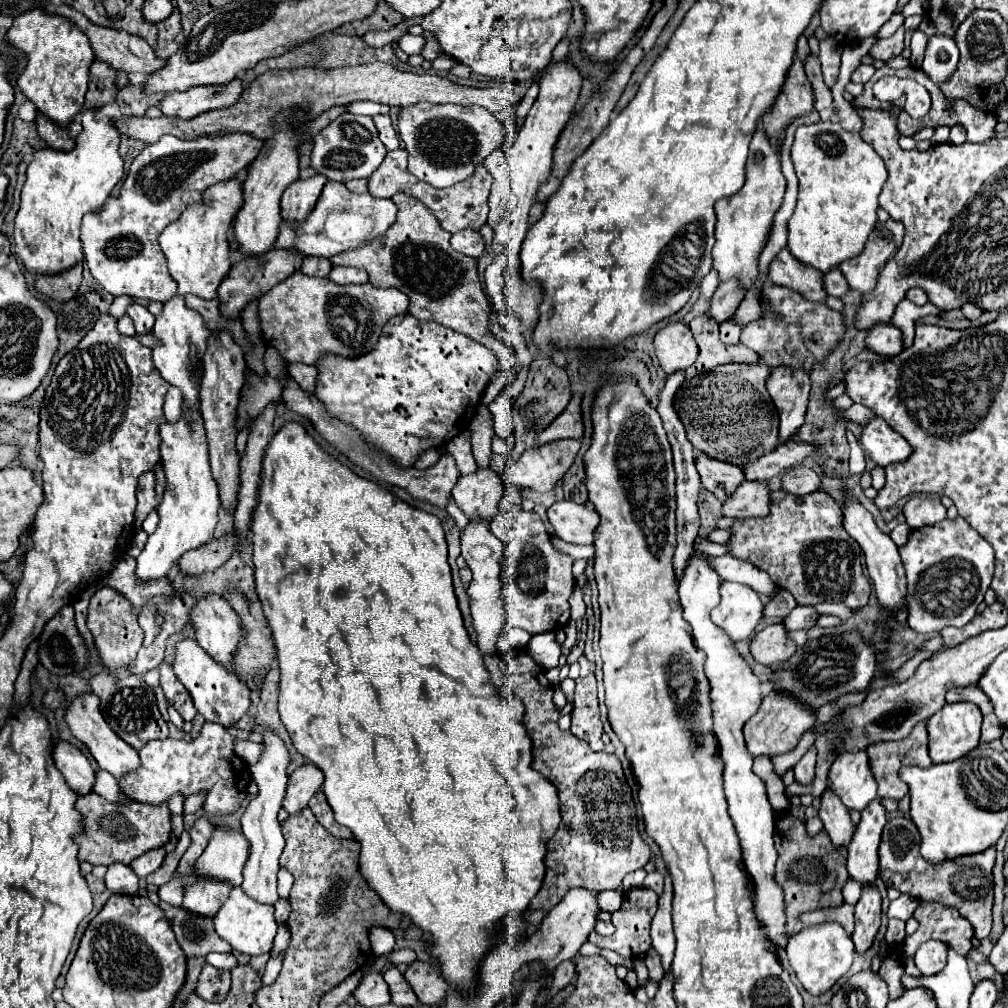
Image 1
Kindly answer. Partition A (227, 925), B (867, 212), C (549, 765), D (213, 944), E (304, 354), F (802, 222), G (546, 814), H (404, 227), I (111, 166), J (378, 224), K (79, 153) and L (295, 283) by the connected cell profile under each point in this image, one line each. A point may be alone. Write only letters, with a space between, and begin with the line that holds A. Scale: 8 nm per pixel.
A
B F
C
D
E L
G
H
I K
J

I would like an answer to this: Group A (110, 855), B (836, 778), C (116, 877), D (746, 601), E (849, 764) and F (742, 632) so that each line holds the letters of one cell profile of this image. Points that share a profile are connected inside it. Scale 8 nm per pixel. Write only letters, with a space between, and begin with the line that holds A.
A
B E
C
D F

